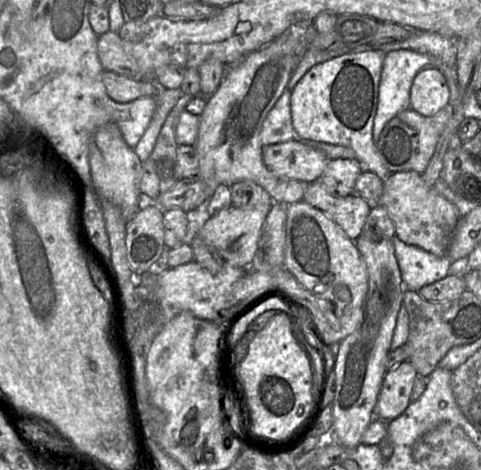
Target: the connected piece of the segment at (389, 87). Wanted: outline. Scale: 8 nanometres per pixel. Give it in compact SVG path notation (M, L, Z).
M398 49L386 53L382 65L377 111L373 123L373 140L377 143L385 125L396 115L410 108L410 90L417 73L425 68L437 68L425 54L413 50Z

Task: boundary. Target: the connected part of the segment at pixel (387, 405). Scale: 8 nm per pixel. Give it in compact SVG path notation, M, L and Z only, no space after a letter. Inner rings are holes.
M409 361L386 371L374 407L374 418L390 422L400 416L410 404L410 394L417 373Z

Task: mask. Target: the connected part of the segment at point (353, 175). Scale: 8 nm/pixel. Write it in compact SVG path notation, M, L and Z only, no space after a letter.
M330 159L319 180L332 195L346 197L354 193L356 179L362 171L356 159Z

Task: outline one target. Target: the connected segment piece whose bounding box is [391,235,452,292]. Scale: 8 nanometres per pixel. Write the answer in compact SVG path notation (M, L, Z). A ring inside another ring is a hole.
M396 235L392 237L391 241L394 245L395 256L405 289L419 292L422 287L433 284L450 275L449 268L452 261L447 255L443 257L435 256L421 248L404 243Z

